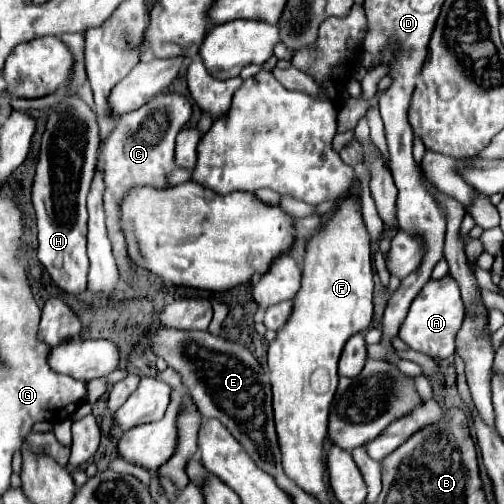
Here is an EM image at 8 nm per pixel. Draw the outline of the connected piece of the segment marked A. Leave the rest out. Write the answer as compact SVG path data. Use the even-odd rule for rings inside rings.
M448 274L440 280L430 280L414 298L406 320L400 326L400 338L412 350L418 350L430 358L448 358L456 352L456 334L464 322L464 306L456 280Z

